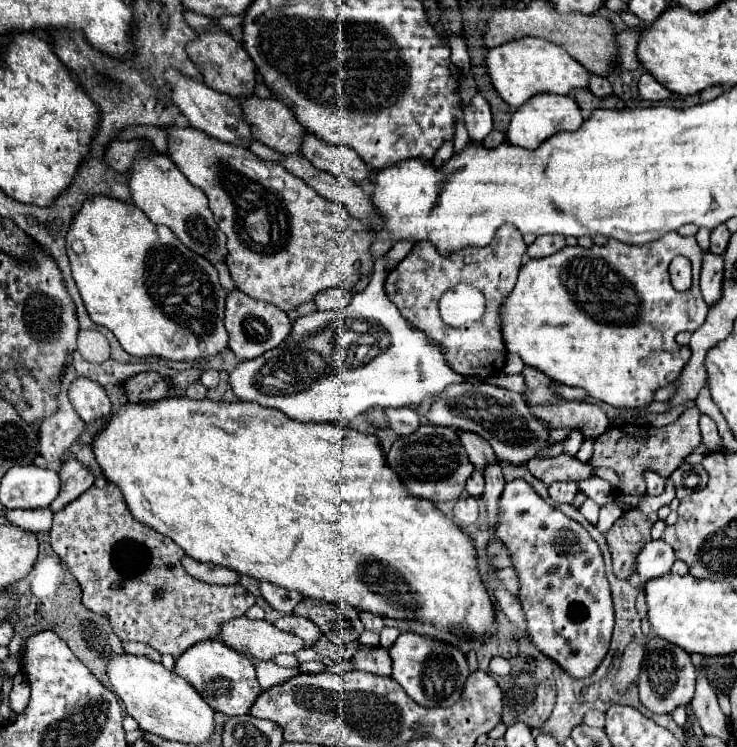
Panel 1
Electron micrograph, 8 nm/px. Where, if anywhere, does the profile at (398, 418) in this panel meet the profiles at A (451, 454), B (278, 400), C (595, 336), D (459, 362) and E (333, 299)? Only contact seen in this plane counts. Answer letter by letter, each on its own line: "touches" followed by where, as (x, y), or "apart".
A: touches (412, 432)
B: touches (401, 407)
C: apart
D: apart
E: apart

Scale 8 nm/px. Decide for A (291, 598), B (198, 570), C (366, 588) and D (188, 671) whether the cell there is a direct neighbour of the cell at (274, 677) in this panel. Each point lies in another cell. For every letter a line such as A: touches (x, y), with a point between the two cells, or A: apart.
A: apart
B: apart
C: apart
D: touches (256, 676)

